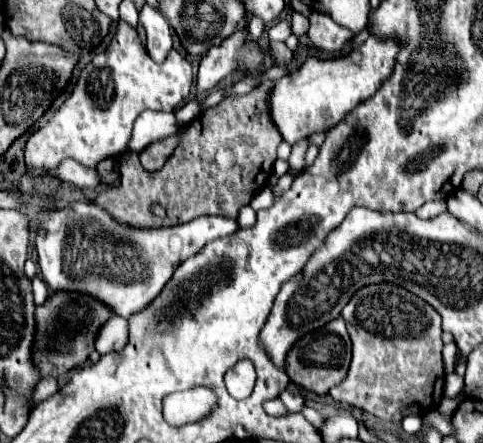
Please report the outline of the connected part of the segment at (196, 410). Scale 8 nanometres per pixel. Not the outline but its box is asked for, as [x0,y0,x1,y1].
[163,388,217,426]

